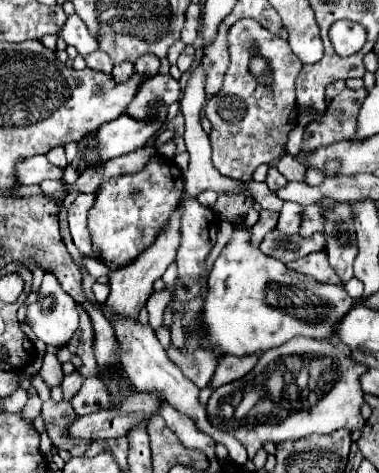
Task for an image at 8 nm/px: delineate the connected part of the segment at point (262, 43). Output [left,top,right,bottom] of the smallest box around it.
[205,19,301,181]

